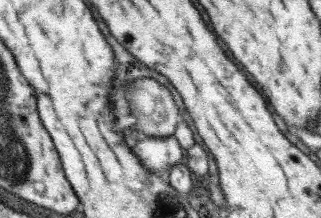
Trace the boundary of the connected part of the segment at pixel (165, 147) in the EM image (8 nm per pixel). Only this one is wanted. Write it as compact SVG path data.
M174 136L168 138L140 138L132 142L132 154L140 162L140 168L144 168L150 174L158 174L160 178L166 176L166 172L184 162L184 150L178 146Z

